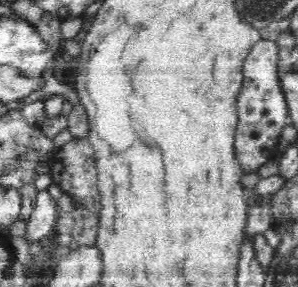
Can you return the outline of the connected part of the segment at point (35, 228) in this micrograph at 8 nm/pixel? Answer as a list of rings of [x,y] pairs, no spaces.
[[[48,187],[37,194],[36,208],[27,224],[28,238],[32,238],[35,242],[54,233],[55,224],[61,213],[57,200],[54,200],[47,190]]]

